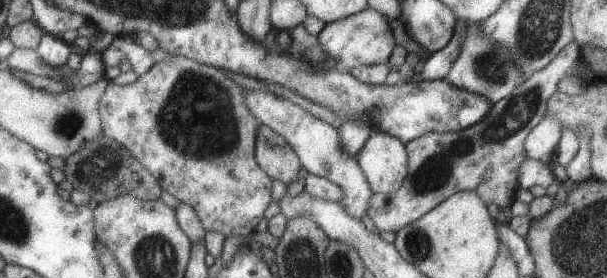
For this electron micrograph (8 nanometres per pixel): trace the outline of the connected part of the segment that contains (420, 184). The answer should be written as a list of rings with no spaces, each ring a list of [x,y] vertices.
[[[570,41],[550,64],[534,71],[521,83],[518,83],[508,96],[501,98],[490,105],[489,111],[478,122],[468,128],[449,133],[435,133],[430,131],[405,144],[407,154],[407,173],[402,184],[393,193],[372,193],[366,216],[372,220],[376,230],[396,232],[399,228],[414,222],[429,210],[432,210],[444,199],[460,191],[474,191],[482,202],[496,204],[498,209],[504,209],[513,202],[518,190],[517,174],[519,166],[527,158],[523,147],[526,135],[543,119],[548,97],[556,91],[557,82],[564,76],[572,74],[582,63],[581,50],[577,42]]]

